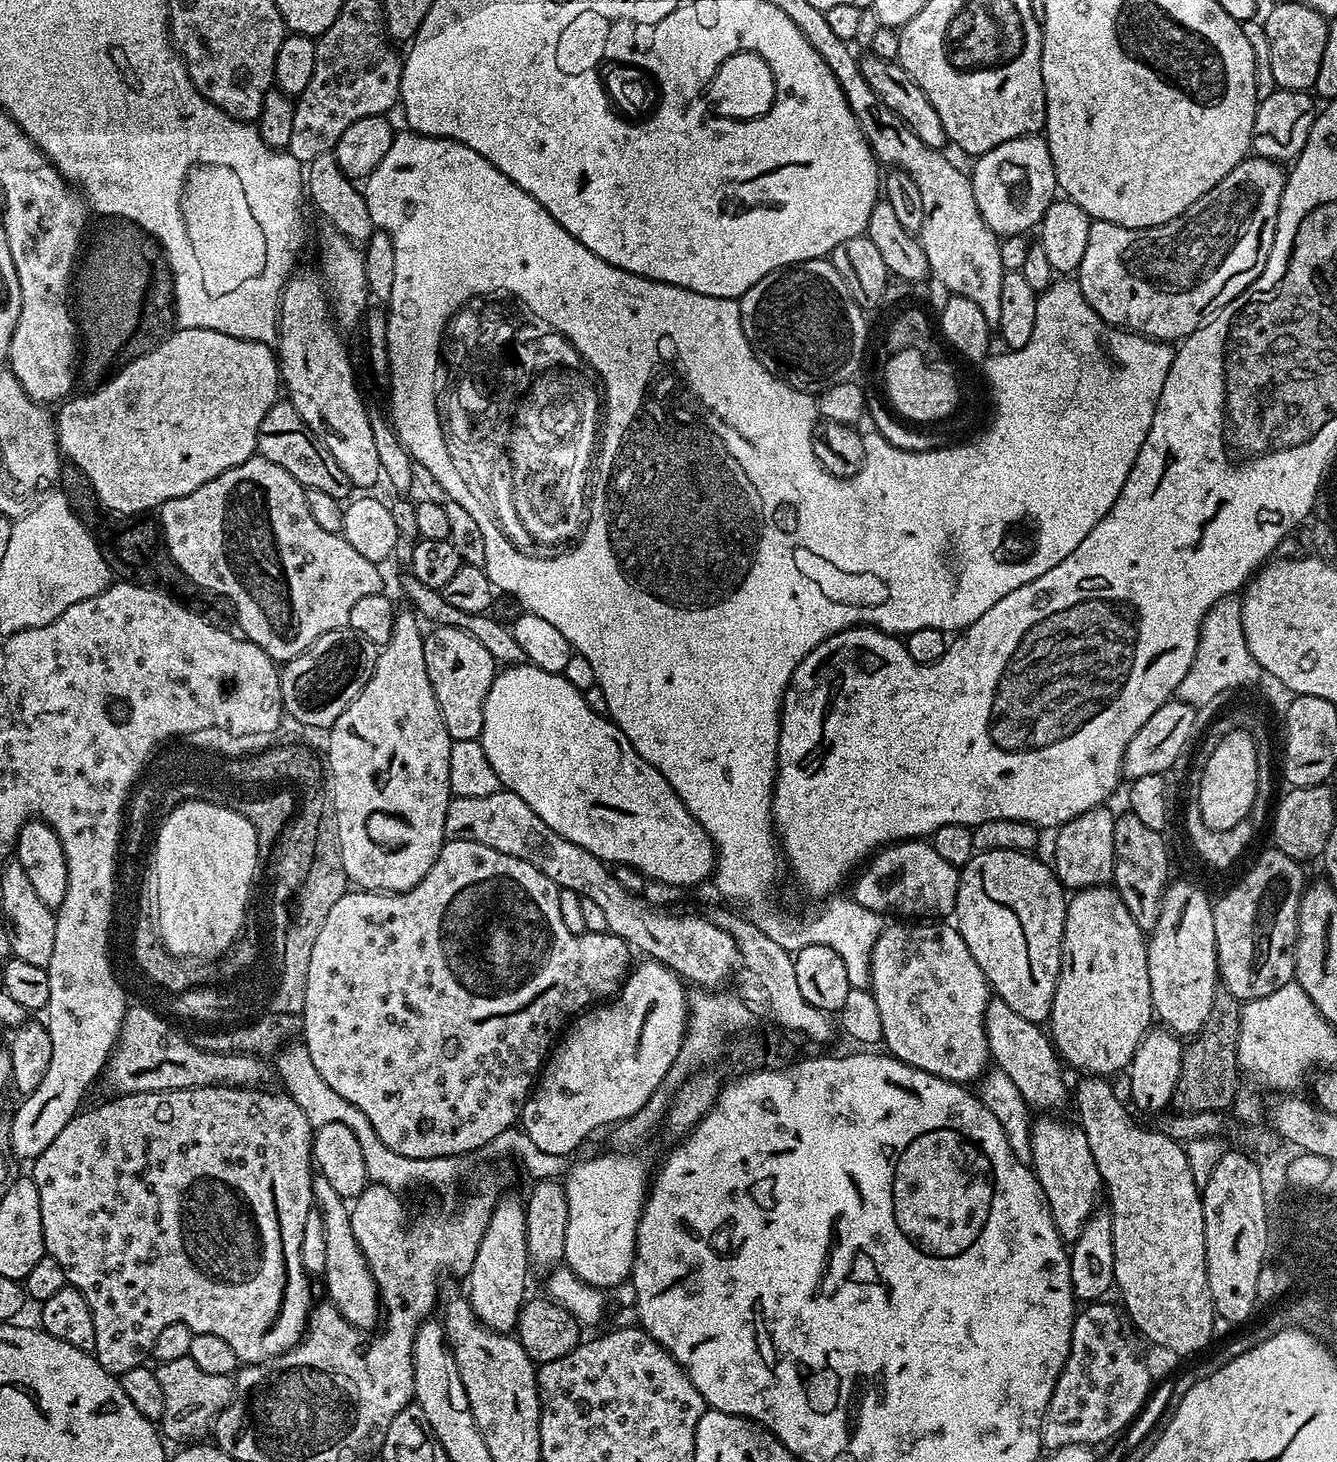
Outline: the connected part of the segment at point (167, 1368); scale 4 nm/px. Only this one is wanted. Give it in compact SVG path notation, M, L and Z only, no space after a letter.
M189 1356L174 1358L174 1362L165 1364L157 1363L154 1368L158 1382L162 1385L163 1400L166 1401L165 1409L162 1410L162 1418L158 1421L159 1431L162 1433L165 1441L184 1440L180 1442L196 1442L201 1439L200 1436L209 1431L216 1422L216 1415L226 1407L232 1400L234 1391L234 1380L232 1376L223 1376L222 1374L206 1374L203 1370L198 1370Z

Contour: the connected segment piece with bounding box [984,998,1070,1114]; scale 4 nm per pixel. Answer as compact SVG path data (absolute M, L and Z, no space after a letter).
M992 998L984 1012L984 1029L991 1063L1001 1068L1006 1078L1010 1078L1014 1086L1018 1086L1018 1094L1022 1094L1029 1109L1040 1114L1056 1114L1061 1111L1059 1108L1064 1108L1067 1104L1069 1107L1070 1088L1064 1085L1064 1076L1060 1073L1062 1061L1041 1025L1022 1018L1022 1014L1010 1010L1006 1002Z

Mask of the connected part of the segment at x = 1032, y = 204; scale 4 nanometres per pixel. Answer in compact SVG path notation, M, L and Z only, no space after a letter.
M1033 134L1019 136L1010 142L1002 142L1002 146L994 146L994 150L983 152L975 157L973 168L970 168L970 179L974 190L974 202L978 202L978 214L990 226L990 230L998 238L1006 236L1022 236L1039 225L1048 207L1058 196L1058 185L1054 174L1054 162L1050 158L1048 141L1043 135Z

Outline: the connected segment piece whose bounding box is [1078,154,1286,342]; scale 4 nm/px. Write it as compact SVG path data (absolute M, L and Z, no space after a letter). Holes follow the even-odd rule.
M1255 154L1249 155L1244 159L1241 164L1238 166L1234 166L1234 170L1230 170L1230 174L1226 174L1226 178L1222 178L1222 182L1218 182L1218 186L1214 186L1210 191L1206 194L1202 194L1202 198L1198 198L1198 202L1194 202L1191 204L1185 212L1182 214L1178 214L1178 218L1174 218L1170 222L1166 222L1162 226L1150 226L1149 228L1127 228L1126 226L1118 226L1114 222L1106 222L1105 220L1092 220L1089 226L1090 236L1087 239L1086 245L1086 254L1083 255L1080 267L1078 269L1078 283L1080 285L1080 289L1082 290L1082 294L1086 298L1086 302L1092 307L1093 310L1098 313L1102 319L1104 319L1105 324L1112 324L1115 328L1123 328L1126 332L1136 332L1140 336L1149 336L1151 340L1163 340L1165 342L1180 342L1183 341L1185 336L1191 334L1191 332L1196 332L1200 329L1197 326L1196 322L1200 321L1200 316L1202 316L1202 312L1200 310L1204 310L1204 306L1212 300L1212 296L1222 288L1222 282L1226 280L1226 276L1228 276L1228 272L1226 270L1222 270L1222 264L1224 264L1224 250L1228 250L1228 254L1230 254L1230 250L1236 250L1236 254L1234 254L1234 258L1230 256L1228 260L1230 262L1242 262L1240 264L1240 268L1248 262L1248 266L1244 266L1246 270L1248 270L1248 280L1240 280L1240 288L1245 291L1248 288L1252 287L1252 283L1254 282L1254 278L1258 278L1258 274L1262 274L1262 270L1266 266L1266 258L1270 254L1270 246L1274 242L1274 230L1276 229L1276 223L1278 222L1278 210L1280 209L1280 203L1284 200L1284 182L1286 179L1286 172L1277 161L1268 160L1264 156L1258 156ZM1220 222L1226 226L1226 230L1228 230L1228 240L1224 242L1224 234L1222 234L1222 240L1220 240L1220 228L1218 228L1218 238L1216 238L1216 224L1220 226ZM1236 230L1244 230L1244 240L1236 240Z

